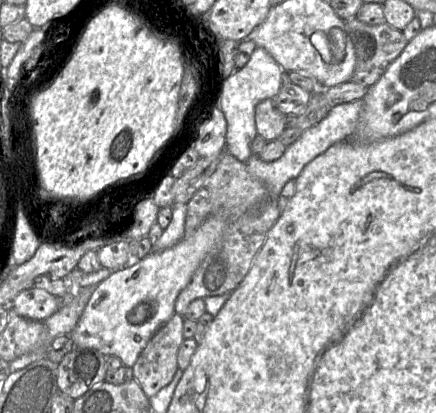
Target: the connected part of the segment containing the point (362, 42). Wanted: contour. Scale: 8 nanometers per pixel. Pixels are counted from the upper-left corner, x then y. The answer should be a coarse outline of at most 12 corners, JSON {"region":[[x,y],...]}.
{"region":[[343,22],[356,57],[350,81],[370,87],[408,42],[387,23]]}

